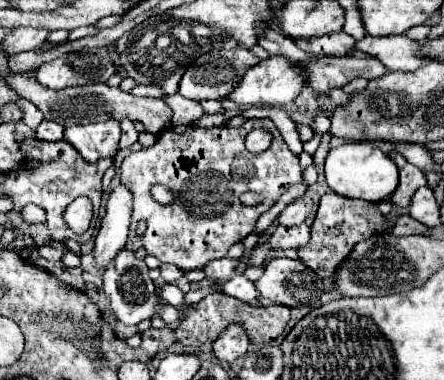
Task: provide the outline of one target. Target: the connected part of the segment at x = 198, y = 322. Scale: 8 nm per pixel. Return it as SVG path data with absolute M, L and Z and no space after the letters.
M214 291L208 297L204 297L202 301L190 305L190 309L182 315L180 327L184 327L184 345L190 345L190 347L198 347L198 345L216 341L226 331L226 327L232 323L244 327L250 343L270 343L284 331L288 319L290 319L290 309L284 305L256 307L256 305L248 305L240 299L234 299L222 291Z

